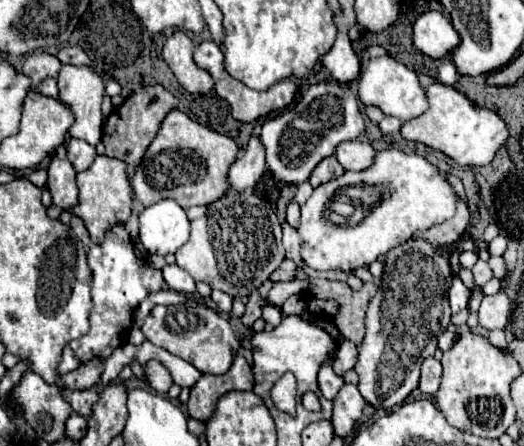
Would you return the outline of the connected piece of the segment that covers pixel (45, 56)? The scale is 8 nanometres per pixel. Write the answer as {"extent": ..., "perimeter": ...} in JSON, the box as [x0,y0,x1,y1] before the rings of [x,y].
{"extent":[22,52,62,88],"perimeter":[[[34,52],[34,54],[30,54],[30,56],[24,60],[22,72],[32,78],[32,86],[36,88],[44,78],[48,78],[48,76],[54,78],[54,76],[58,76],[60,68],[62,68],[62,62],[60,62],[54,54]]]}

